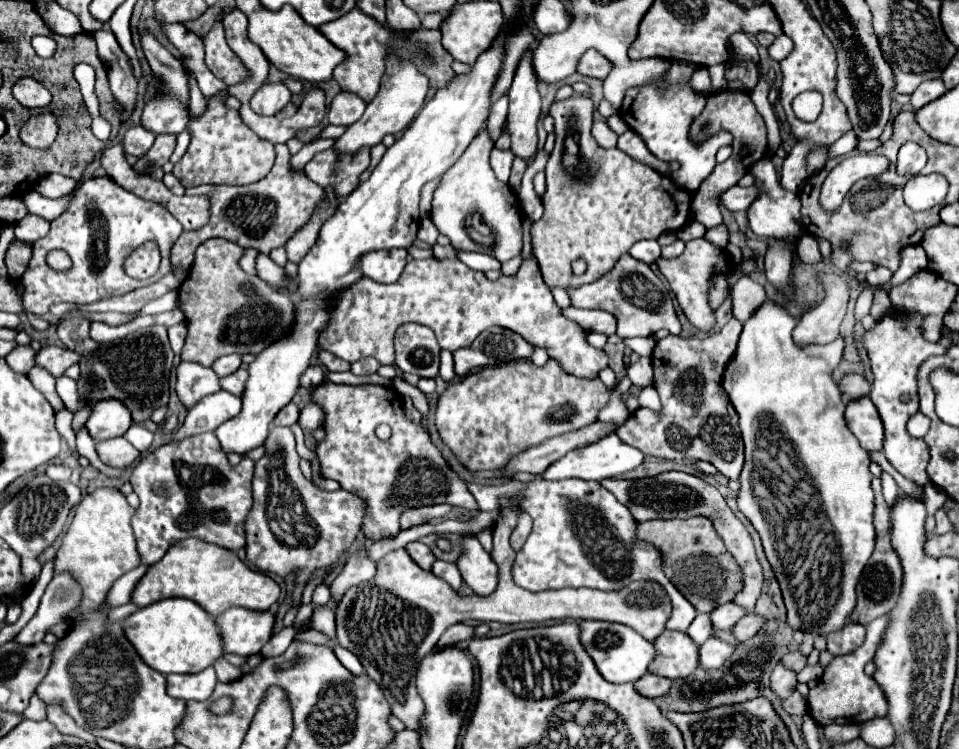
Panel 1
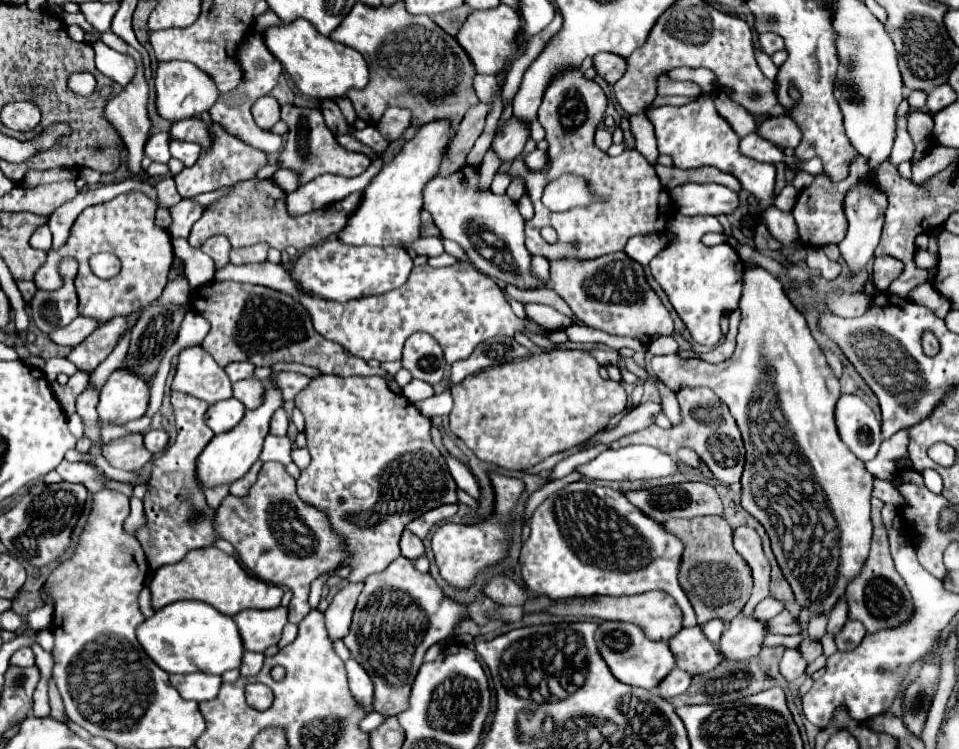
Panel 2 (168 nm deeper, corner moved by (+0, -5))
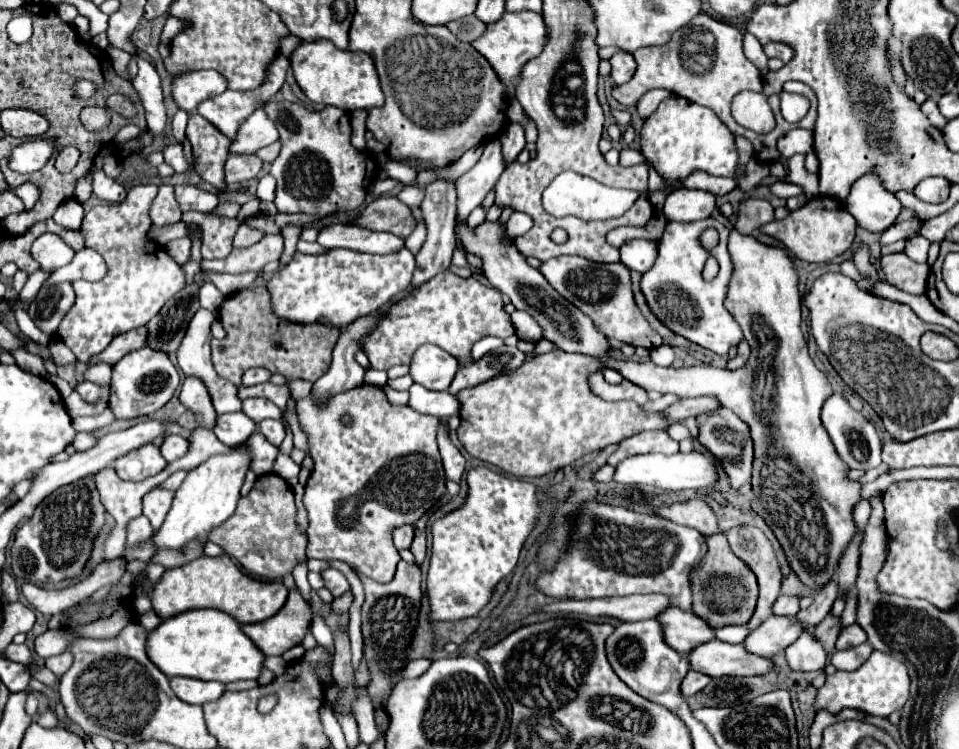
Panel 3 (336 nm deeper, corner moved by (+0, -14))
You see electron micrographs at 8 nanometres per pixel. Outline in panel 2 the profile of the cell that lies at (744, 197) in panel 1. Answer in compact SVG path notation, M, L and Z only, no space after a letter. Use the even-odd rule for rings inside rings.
M686 183L670 189L680 215L730 215L738 209L738 193L724 185Z

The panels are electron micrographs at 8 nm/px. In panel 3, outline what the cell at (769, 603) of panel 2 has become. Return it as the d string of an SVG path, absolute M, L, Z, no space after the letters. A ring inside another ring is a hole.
M780 596L774 604L774 614L780 614L780 616L796 614L798 610L800 610L800 598L794 598L794 596Z

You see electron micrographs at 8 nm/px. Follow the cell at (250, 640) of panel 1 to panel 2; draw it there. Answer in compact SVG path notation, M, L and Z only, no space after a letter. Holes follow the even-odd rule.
M276 607L268 611L246 609L236 613L234 621L238 625L244 649L262 653L266 647L276 645L280 641L282 627L288 623L288 609L286 607Z

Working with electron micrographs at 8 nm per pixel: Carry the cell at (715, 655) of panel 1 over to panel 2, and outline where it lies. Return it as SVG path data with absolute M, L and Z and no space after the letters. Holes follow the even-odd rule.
M736 617L732 619L718 643L720 653L724 653L726 661L740 661L750 659L760 653L762 641L768 635L766 625L762 621L756 621L752 617Z

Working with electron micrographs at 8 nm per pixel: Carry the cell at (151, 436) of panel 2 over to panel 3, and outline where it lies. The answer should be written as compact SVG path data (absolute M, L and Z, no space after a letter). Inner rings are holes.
M166 436L162 446L160 446L160 452L164 456L166 462L174 462L178 458L182 458L190 448L190 442L188 438L182 438L182 436Z

